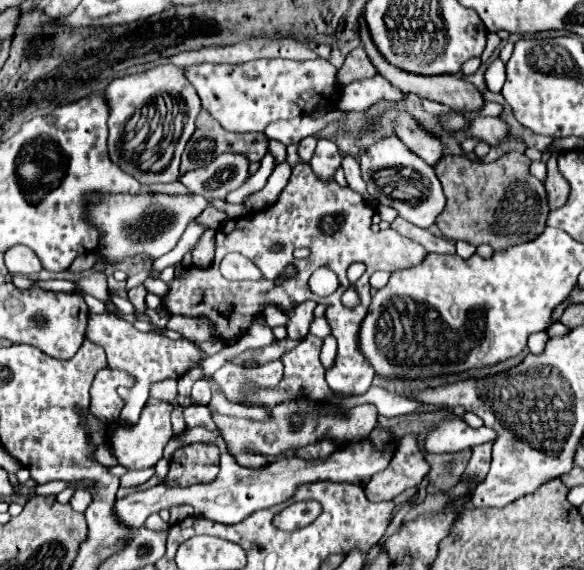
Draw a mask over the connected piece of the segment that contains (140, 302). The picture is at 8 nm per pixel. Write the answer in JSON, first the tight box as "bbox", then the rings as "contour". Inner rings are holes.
{"bbox":[128,285,146,311],"contour":[[[138,285],[138,287],[130,289],[128,291],[128,297],[130,297],[130,301],[134,301],[134,305],[138,307],[138,311],[144,311],[146,309],[146,305],[144,305],[144,297],[146,297],[144,285]]]}

